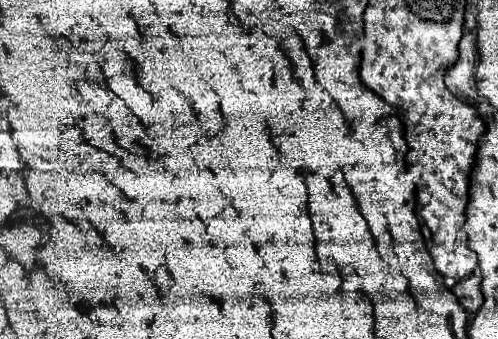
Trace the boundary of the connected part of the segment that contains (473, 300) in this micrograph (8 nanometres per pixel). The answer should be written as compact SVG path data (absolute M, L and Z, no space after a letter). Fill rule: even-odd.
M470 276L468 280L456 282L452 286L452 292L458 296L460 304L466 308L466 312L478 312L482 306L482 292L480 292L480 276Z

